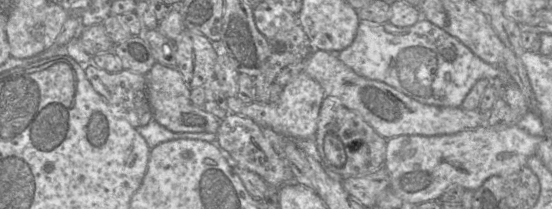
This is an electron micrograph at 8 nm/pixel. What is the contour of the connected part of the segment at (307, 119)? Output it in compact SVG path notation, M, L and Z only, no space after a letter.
M303 71L282 87L279 98L274 102L244 102L238 97L228 97L227 102L233 113L247 116L261 127L271 128L285 137L309 139L314 138L316 134L320 108L325 96L321 85Z

